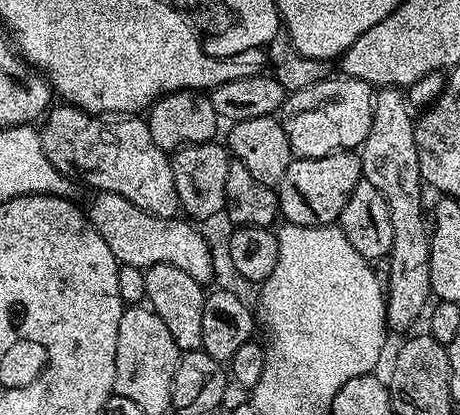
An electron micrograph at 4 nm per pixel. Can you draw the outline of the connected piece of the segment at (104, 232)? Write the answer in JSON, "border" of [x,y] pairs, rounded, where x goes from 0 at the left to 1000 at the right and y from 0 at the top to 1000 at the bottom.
{"border":[[[211,463],[202,475],[209,477],[187,501],[191,535],[213,557],[213,566],[222,566],[230,595],[239,595],[261,639],[289,639],[317,651],[343,634],[370,634],[370,643],[404,653],[404,663],[424,677],[452,682],[459,672],[461,600],[415,530],[391,533],[389,520],[326,518],[291,499],[283,480],[265,480],[265,470]]]}

